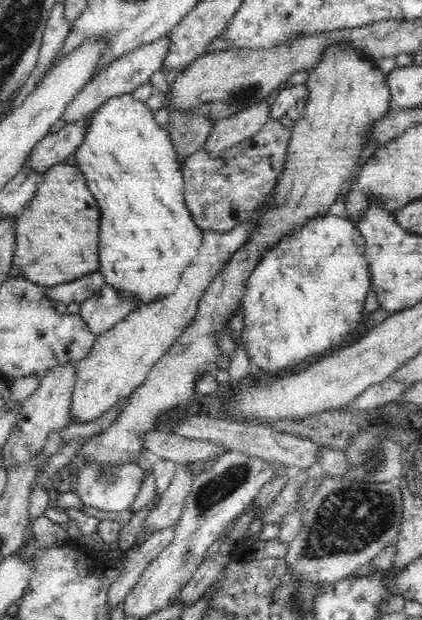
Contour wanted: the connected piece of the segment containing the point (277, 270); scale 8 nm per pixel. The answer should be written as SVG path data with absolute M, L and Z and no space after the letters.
M327 212L309 219L300 229L285 235L248 276L242 298L244 340L250 362L261 370L280 375L299 370L305 362L317 360L321 354L341 347L347 336L357 334L359 322L365 320L363 306L370 282L369 263L364 252L366 240L353 221Z

